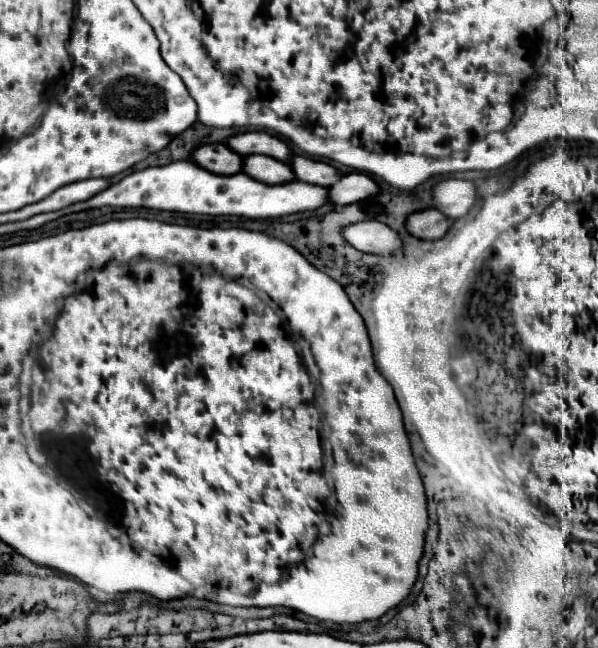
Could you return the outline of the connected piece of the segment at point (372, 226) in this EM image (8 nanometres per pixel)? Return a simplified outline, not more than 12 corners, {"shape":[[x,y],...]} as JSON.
{"shape":[[380,221],[348,225],[352,247],[386,257],[402,251],[402,237]]}

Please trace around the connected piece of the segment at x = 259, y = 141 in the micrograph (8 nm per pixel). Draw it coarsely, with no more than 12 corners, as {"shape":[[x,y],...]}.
{"shape":[[266,131],[240,133],[228,145],[240,155],[288,163],[292,149]]}

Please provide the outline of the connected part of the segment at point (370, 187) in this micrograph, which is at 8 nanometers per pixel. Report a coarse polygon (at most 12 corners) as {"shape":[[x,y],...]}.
{"shape":[[364,173],[342,175],[332,187],[334,205],[366,201],[380,193]]}

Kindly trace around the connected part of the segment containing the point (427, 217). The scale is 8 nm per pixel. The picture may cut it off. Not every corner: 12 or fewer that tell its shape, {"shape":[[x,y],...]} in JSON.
{"shape":[[438,209],[412,213],[406,229],[420,239],[442,239],[452,219]]}

